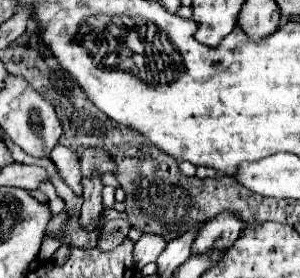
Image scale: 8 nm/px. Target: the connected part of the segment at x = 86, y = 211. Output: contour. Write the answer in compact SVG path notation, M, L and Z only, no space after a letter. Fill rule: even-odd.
M92 176L92 178L84 180L82 186L84 186L84 194L82 194L84 204L82 204L78 224L80 224L80 228L88 230L88 226L92 222L96 222L96 218L104 212L104 204L102 204L102 188L104 188L104 184L100 182L100 176Z

